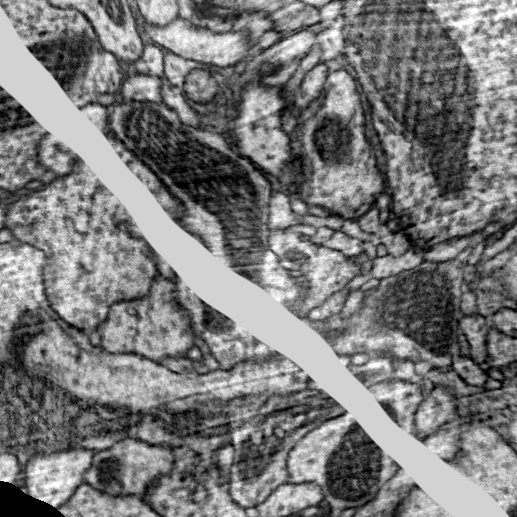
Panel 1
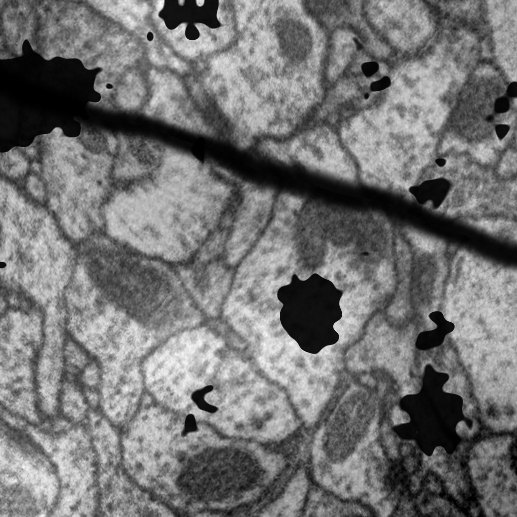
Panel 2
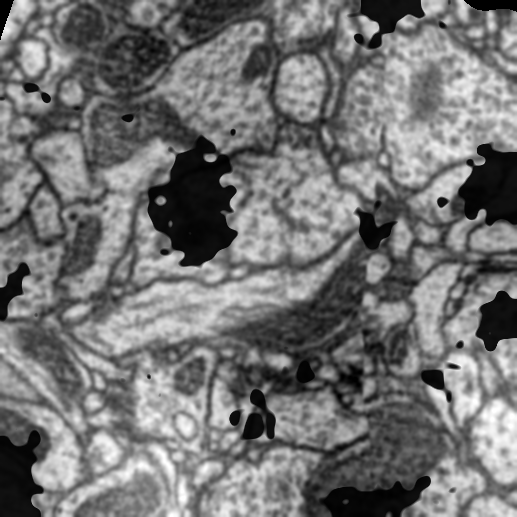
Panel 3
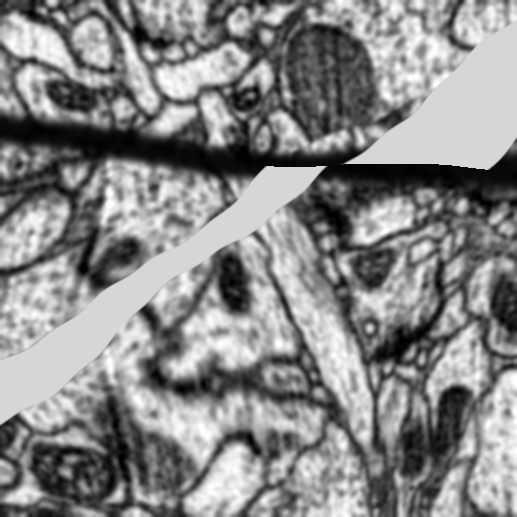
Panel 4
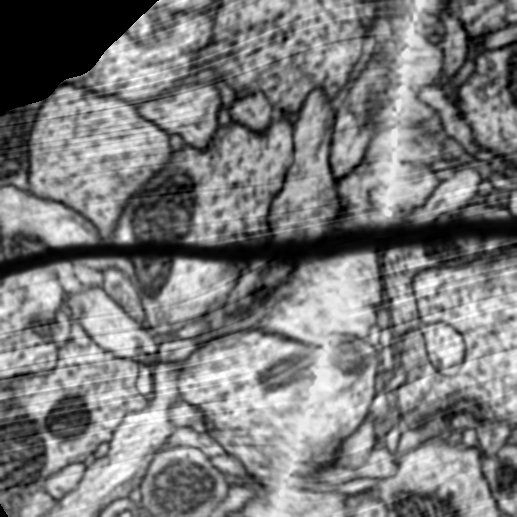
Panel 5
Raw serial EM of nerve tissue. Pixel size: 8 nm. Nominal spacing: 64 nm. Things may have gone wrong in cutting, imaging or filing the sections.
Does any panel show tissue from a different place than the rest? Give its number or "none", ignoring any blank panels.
2

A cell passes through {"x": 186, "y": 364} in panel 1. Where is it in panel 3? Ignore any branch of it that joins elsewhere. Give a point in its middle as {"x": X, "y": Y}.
{"x": 120, "y": 273}

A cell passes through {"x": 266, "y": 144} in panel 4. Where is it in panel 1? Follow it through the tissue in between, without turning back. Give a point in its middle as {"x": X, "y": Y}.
{"x": 313, "y": 84}

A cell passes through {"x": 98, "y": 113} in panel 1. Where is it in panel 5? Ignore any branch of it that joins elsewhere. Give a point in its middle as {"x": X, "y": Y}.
{"x": 255, "y": 111}

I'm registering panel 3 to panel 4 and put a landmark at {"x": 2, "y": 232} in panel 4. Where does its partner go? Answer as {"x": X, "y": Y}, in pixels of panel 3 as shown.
{"x": 315, "y": 63}

